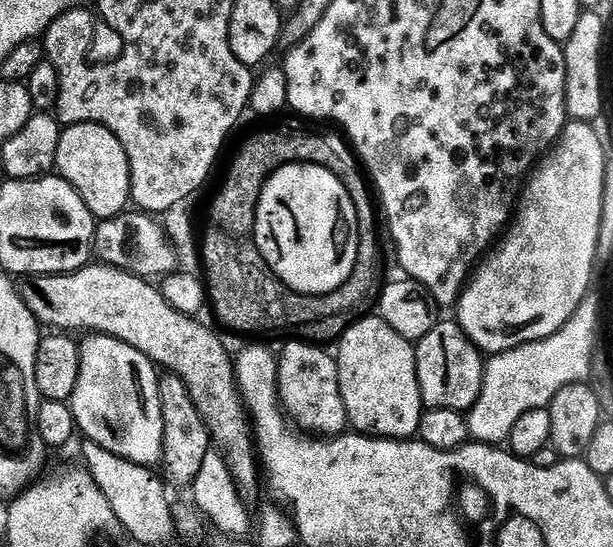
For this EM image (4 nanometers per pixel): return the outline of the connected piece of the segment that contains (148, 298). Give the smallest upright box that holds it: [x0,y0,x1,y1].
[16,264,260,508]

